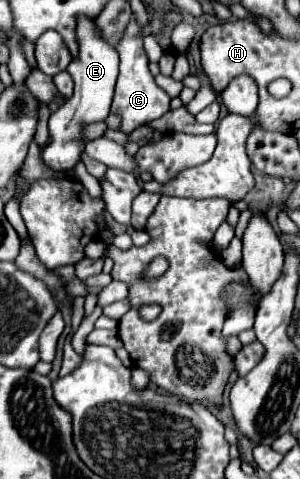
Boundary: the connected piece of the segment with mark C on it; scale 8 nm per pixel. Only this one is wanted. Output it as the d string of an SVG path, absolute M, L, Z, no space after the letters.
M132 16L130 24L126 26L126 32L118 44L118 54L120 54L120 76L116 82L116 94L112 102L112 112L122 116L122 132L132 132L140 124L148 124L162 114L170 110L170 96L156 86L154 76L148 70L148 56L144 54L142 48L142 28L136 24L136 16Z

